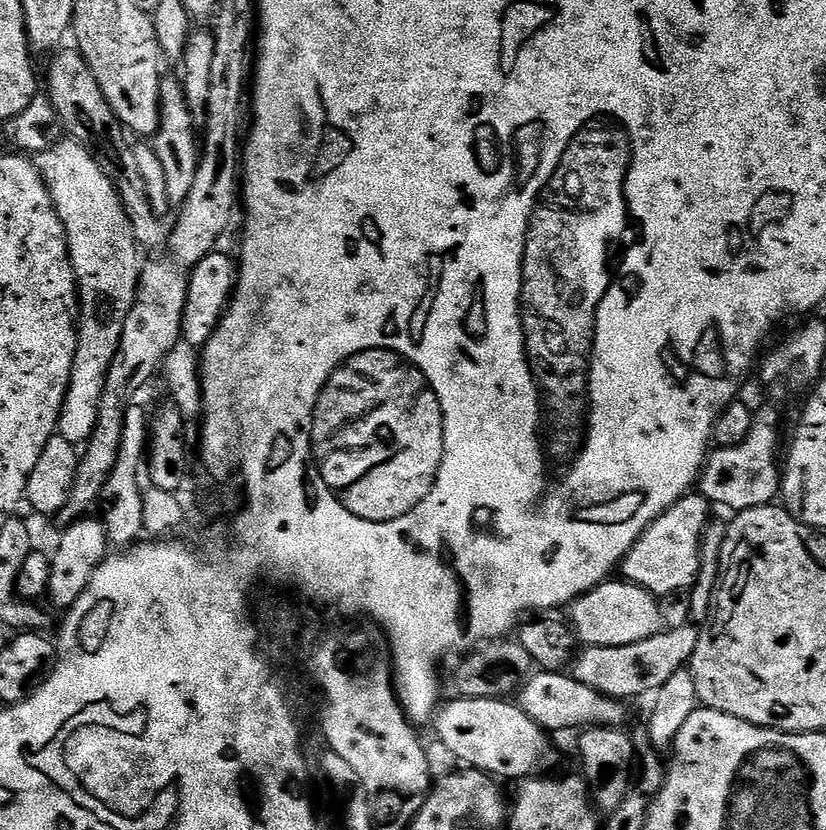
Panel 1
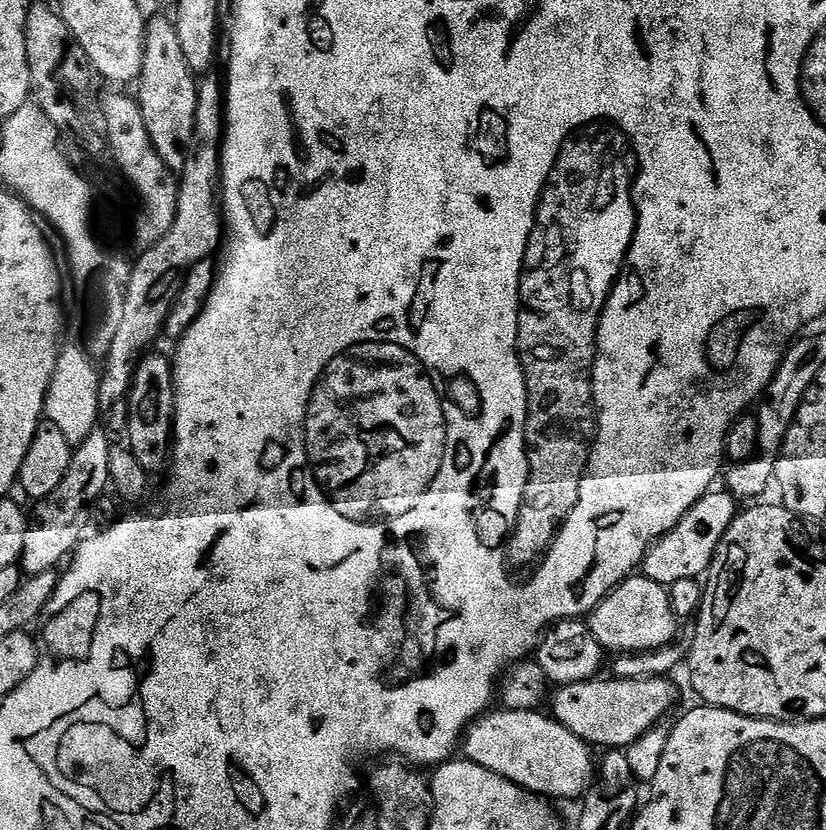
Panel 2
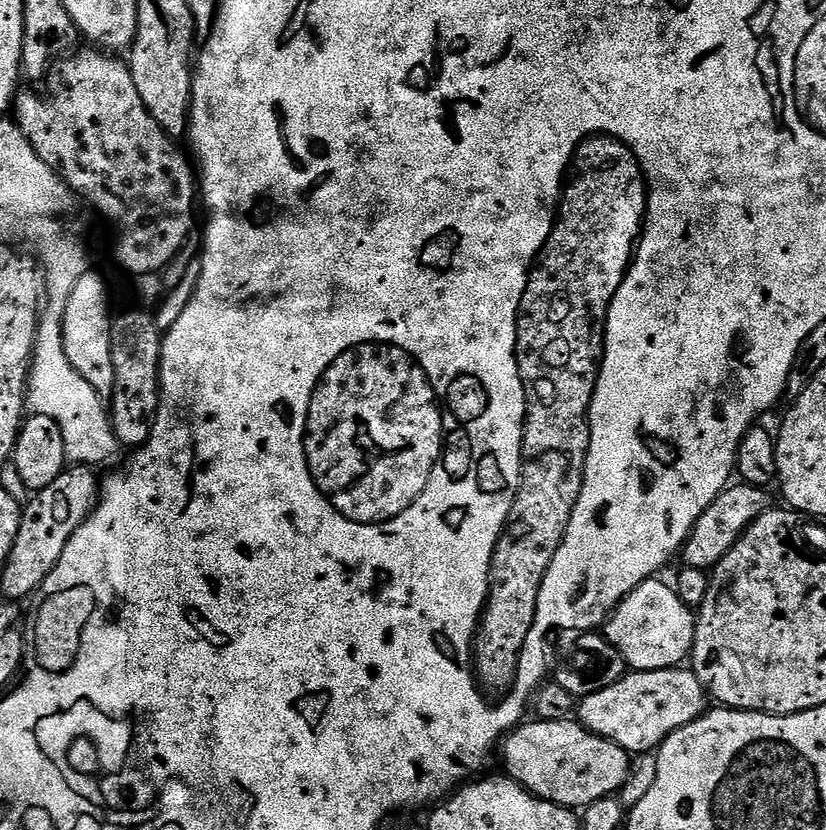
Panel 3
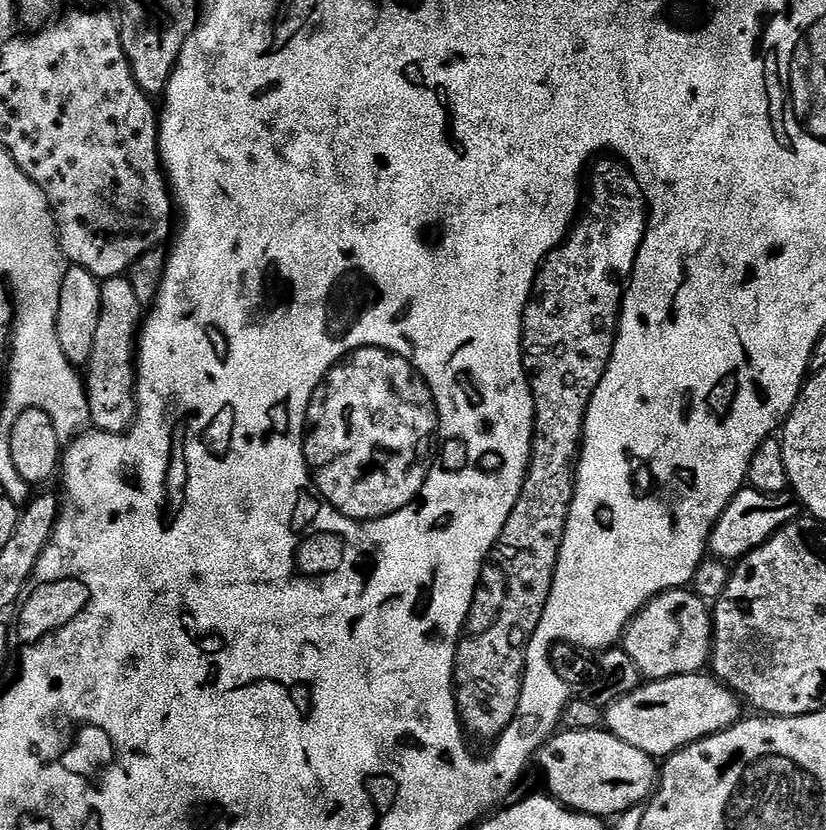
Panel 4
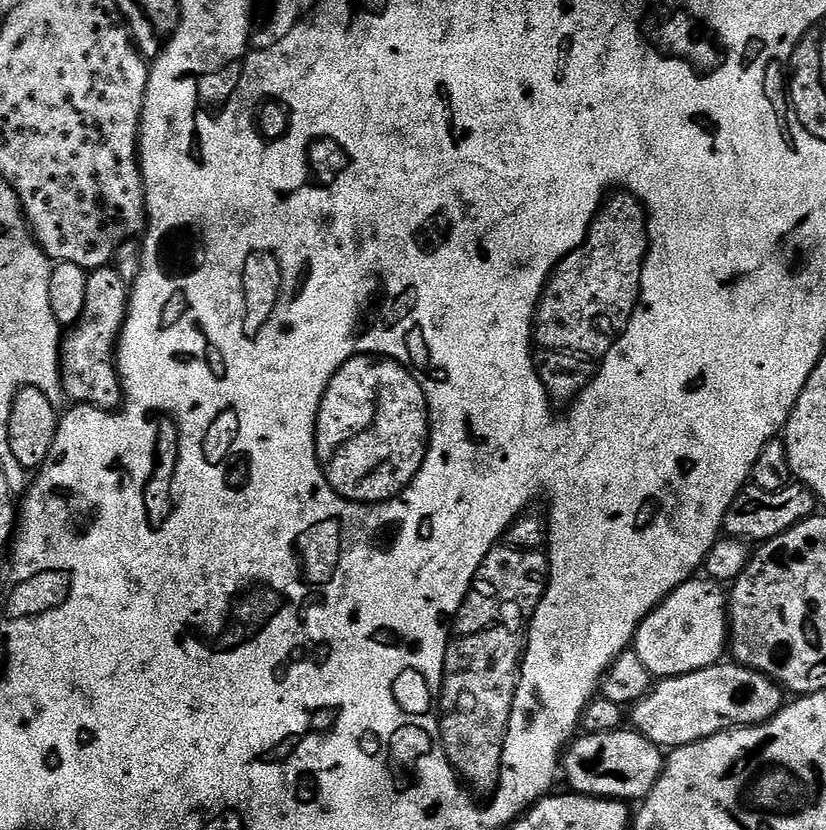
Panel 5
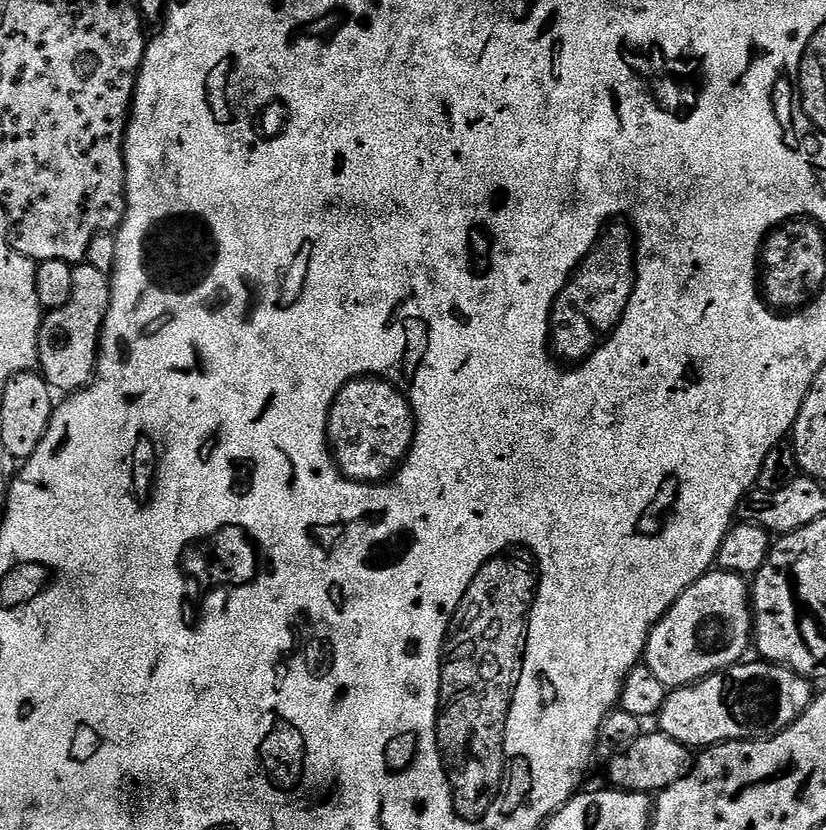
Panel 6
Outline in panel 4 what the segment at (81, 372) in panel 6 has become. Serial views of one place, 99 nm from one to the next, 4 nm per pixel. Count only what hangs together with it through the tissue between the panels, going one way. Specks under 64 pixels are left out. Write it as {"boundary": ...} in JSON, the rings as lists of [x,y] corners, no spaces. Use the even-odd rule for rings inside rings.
{"boundary":[[[113,276],[100,285],[100,317],[98,330],[94,330],[94,346],[83,373],[84,388],[88,392],[88,414],[93,429],[100,432],[127,433],[136,422],[136,358],[138,337],[146,308],[140,305],[140,296],[134,285],[124,276]]]}

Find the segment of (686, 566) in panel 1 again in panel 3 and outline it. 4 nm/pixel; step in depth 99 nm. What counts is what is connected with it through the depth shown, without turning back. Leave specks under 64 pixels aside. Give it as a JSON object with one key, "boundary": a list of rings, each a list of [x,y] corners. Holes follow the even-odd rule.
{"boundary":[[[743,482],[733,483],[725,488],[724,492],[716,499],[707,510],[698,518],[698,522],[688,535],[682,549],[683,563],[689,568],[702,568],[711,570],[733,546],[739,542],[742,535],[763,512],[769,511],[769,493],[763,488],[754,488]]]}

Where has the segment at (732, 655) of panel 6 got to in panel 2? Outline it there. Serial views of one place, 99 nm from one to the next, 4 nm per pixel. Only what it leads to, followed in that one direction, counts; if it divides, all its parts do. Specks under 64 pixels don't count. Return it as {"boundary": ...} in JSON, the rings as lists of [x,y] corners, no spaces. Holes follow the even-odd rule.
{"boundary":[[[633,574],[621,582],[586,620],[587,631],[612,654],[649,652],[671,644],[677,639],[676,624],[678,617],[670,604],[667,587],[643,574]]]}

